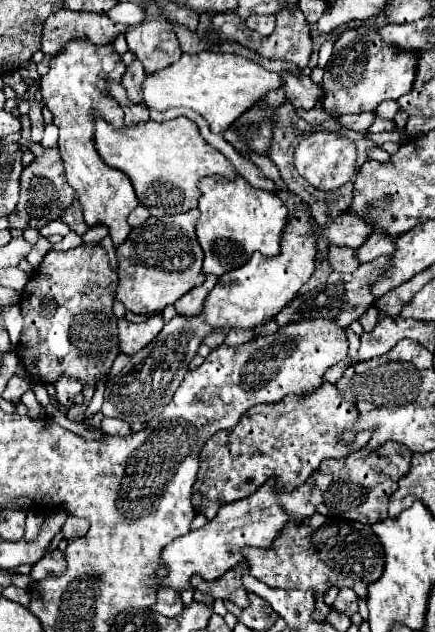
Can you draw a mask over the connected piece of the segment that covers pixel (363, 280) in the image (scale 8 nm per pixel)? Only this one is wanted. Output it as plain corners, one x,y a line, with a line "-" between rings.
385,256
375,258
373,262
361,264
351,274
331,272
327,282
321,284
321,288
295,296
273,320
277,322
277,326
287,326
291,322
299,322
299,320
307,320
307,318
311,318
311,320
325,318
325,320
335,322
337,326
343,326
343,328
349,326
353,320
357,320
365,312
365,308
369,308
375,302
373,294
369,294
369,278
373,278
373,274
377,274
377,270
381,270
381,262
385,262

